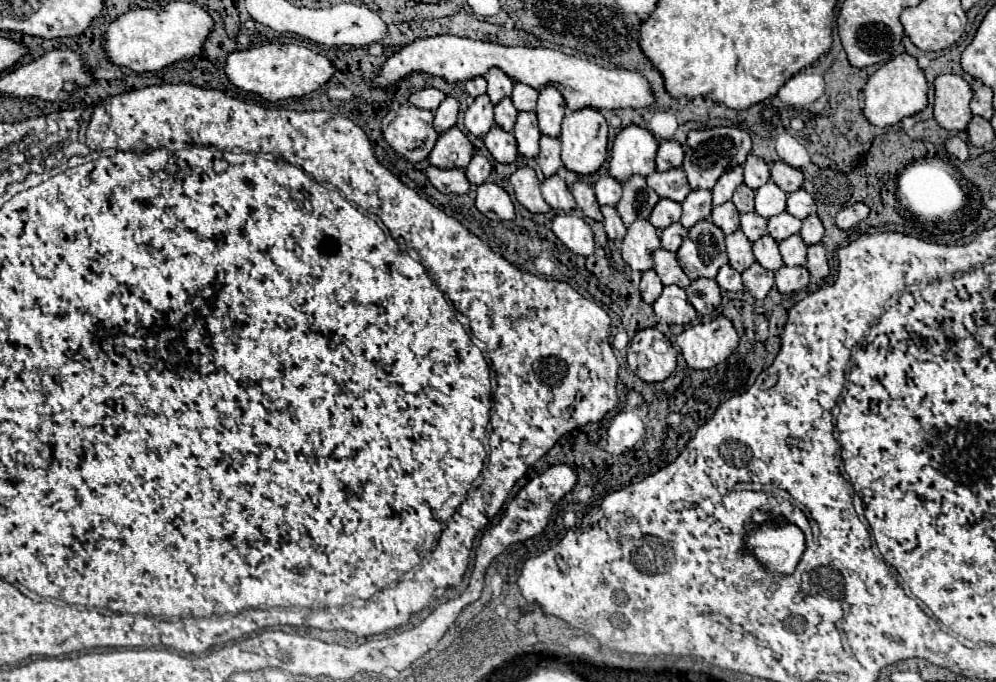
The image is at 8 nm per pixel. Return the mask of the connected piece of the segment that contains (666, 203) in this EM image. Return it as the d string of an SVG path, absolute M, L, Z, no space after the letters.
M660 199L654 209L652 209L652 215L650 215L650 223L656 227L656 229L666 229L670 223L678 221L682 215L682 205L676 203L676 201L670 201L670 199Z

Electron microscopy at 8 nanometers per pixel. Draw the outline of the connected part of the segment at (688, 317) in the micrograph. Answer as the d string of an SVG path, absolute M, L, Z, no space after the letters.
M678 285L664 287L664 291L654 301L652 307L662 321L674 323L674 325L688 325L696 317L696 309L688 301L684 289Z

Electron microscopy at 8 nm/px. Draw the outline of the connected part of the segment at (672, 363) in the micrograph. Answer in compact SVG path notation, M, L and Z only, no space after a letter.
M642 329L628 347L628 367L642 381L656 383L668 379L676 369L678 351L658 329Z

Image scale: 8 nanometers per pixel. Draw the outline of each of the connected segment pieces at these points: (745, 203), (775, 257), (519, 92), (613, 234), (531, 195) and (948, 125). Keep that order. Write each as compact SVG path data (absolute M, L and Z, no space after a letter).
M742 183L742 185L734 191L732 203L736 205L738 213L748 213L748 211L754 211L754 191L752 191L748 185L744 185L744 183Z
M770 235L760 237L754 243L754 255L756 255L756 261L770 271L776 271L784 265L782 255L778 251L778 241L774 241L774 237L770 237Z
M520 81L514 85L512 101L514 101L514 107L518 111L534 111L536 99L538 99L538 91L532 89L530 85L522 85Z
M602 205L602 215L604 215L604 229L608 233L608 239L620 241L626 235L626 227L622 223L622 219L618 217L616 207L610 205Z
M520 165L512 175L510 183L516 191L516 199L532 213L548 213L550 205L546 205L542 193L540 193L540 183L536 179L536 171L530 169L528 165Z
M944 73L938 75L934 81L934 117L940 127L948 131L962 131L972 119L970 101L972 101L972 87L960 75Z

